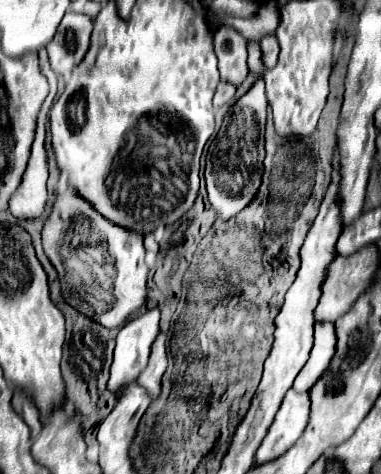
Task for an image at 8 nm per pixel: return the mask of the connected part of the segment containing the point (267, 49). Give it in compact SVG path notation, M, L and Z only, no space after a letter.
M275 34L263 36L261 50L263 50L263 64L265 64L265 68L273 68L277 64L277 54L279 54L279 44L277 44Z

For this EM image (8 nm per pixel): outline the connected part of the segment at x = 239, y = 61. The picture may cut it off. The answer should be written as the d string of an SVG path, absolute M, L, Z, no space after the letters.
M219 26L215 30L215 54L219 60L221 80L229 80L239 86L249 72L245 38L229 26Z

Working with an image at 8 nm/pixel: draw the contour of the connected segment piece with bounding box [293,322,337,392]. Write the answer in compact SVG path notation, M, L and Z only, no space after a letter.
M315 322L315 344L311 350L311 356L299 376L295 378L293 390L295 392L309 392L313 384L327 372L331 366L331 360L337 350L337 332L335 322Z

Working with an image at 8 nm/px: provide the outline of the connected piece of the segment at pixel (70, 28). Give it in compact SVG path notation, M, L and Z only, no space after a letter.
M67 10L53 40L47 44L51 68L59 76L71 74L71 70L83 60L89 50L93 32L93 20L85 14Z

